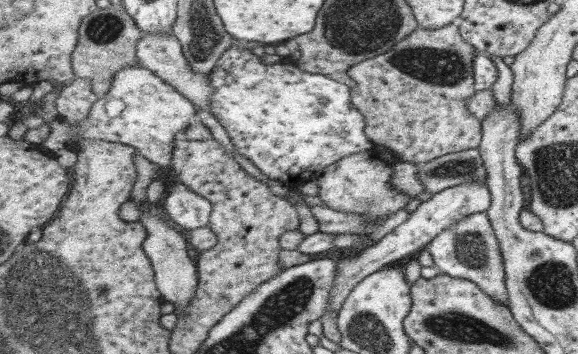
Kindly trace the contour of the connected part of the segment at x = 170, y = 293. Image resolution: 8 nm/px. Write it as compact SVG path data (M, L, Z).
M143 213L145 227L149 227L151 237L145 241L145 251L152 260L152 264L156 270L156 284L160 288L160 292L165 295L167 301L175 305L175 313L185 311L191 307L191 299L195 299L197 295L197 285L199 281L199 272L196 259L191 259L187 255L187 251L191 247L189 241L177 233L175 229L169 227L164 221L159 221L155 217L149 217L147 213Z

